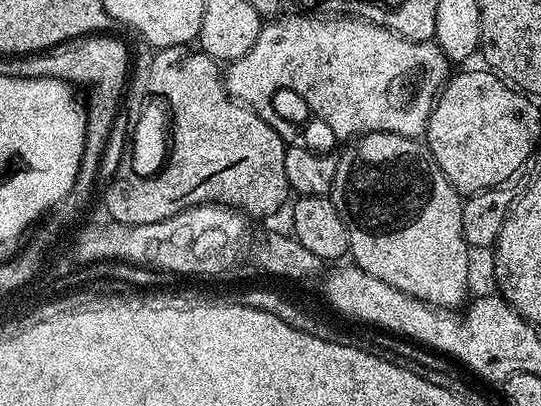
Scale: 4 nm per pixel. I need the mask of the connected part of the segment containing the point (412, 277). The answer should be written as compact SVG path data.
M366 133L345 145L348 146L336 157L336 170L334 171L334 183L330 196L338 215L342 215L342 223L346 223L346 235L350 235L348 251L351 260L362 271L374 275L374 279L382 279L382 283L390 283L390 287L398 287L398 291L406 291L406 295L417 297L419 301L424 301L428 305L435 305L438 309L451 310L463 306L469 296L468 253L470 254L470 246L462 235L464 201L461 194L457 193L456 188L446 179L446 175L440 170L438 163L432 158L427 144L421 143L415 137L403 137L393 133Z

